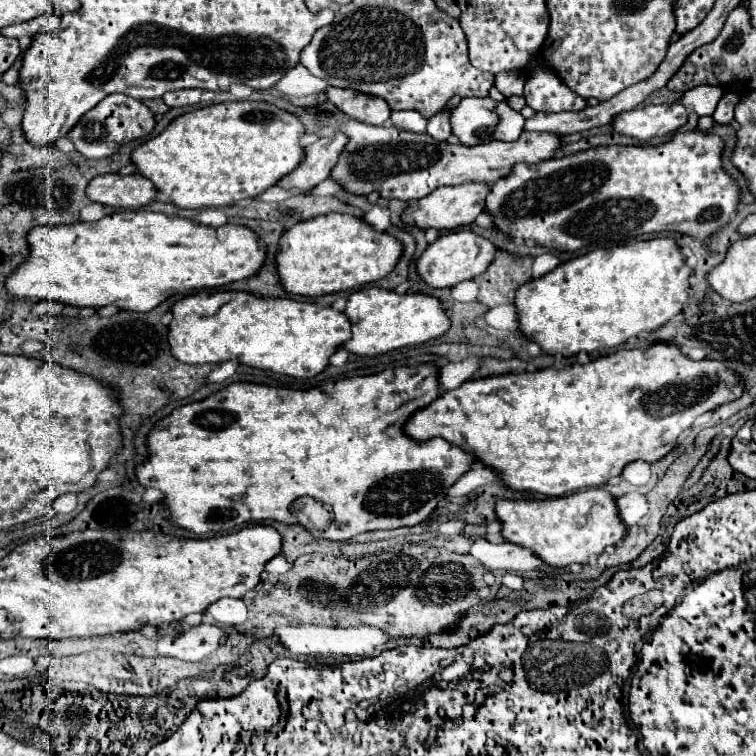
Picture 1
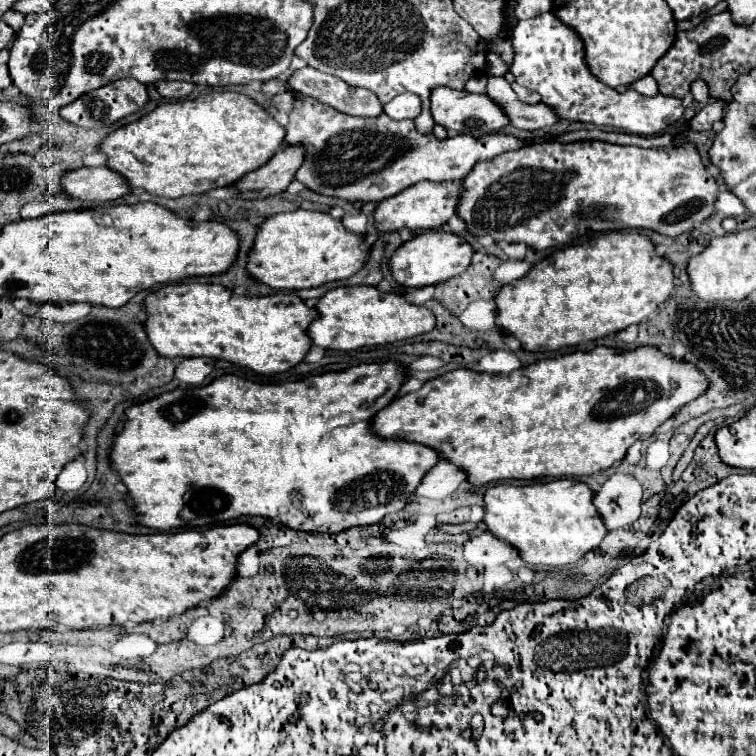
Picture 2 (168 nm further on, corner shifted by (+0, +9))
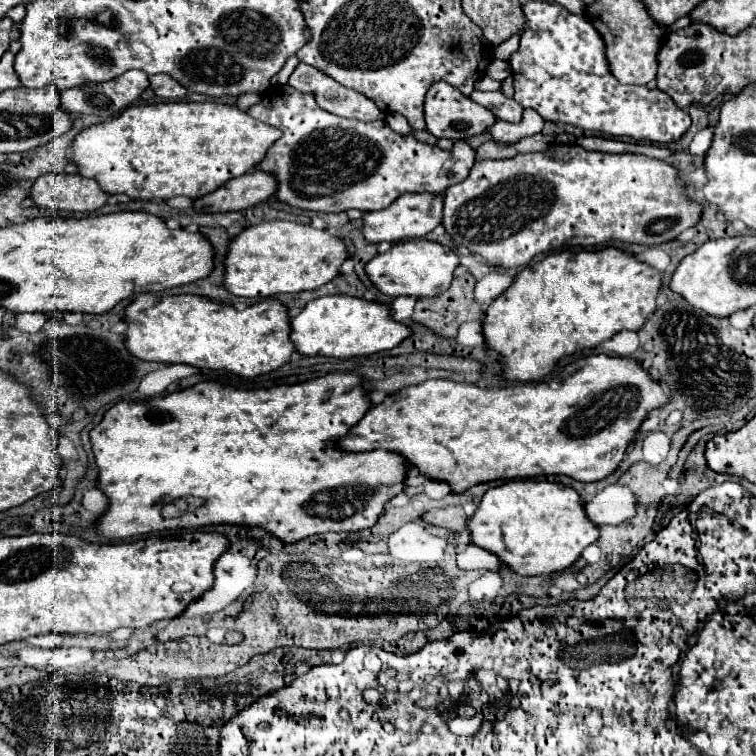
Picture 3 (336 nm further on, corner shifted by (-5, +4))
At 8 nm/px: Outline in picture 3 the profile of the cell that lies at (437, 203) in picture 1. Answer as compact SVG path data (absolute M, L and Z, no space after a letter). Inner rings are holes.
M405 193L389 207L381 211L371 211L363 215L363 235L369 243L381 241L401 241L401 239L415 239L425 237L437 225L441 225L441 209L443 209L443 195L433 193Z

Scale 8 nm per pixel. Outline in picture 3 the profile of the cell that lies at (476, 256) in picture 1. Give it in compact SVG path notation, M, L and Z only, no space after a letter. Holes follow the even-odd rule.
M411 239L395 243L387 253L379 253L365 265L369 279L375 287L391 297L413 295L413 297L433 297L449 289L453 273L459 267L459 257L445 245L427 239Z

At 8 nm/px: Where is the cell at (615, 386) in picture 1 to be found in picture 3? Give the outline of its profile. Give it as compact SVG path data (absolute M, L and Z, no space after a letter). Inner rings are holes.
M591 355L579 361L569 363L557 377L549 381L537 381L537 383L525 383L525 385L513 385L513 387L503 387L503 389L481 389L473 383L455 383L451 379L429 379L421 385L405 387L401 391L395 391L389 395L381 405L375 405L367 411L367 415L339 441L339 447L343 451L373 451L373 449L385 449L385 451L397 451L411 465L415 465L423 475L429 475L433 479L445 481L451 485L455 493L463 493L473 485L485 483L485 481L497 481L497 479L531 479L537 475L567 475L583 483L593 483L601 481L607 475L611 475L621 459L625 457L627 447L635 441L635 435L641 427L641 423L649 417L653 409L659 409L669 403L669 393L661 387L661 383L653 377L649 377L649 371L637 361L637 359L627 359L627 357L609 357L609 355Z

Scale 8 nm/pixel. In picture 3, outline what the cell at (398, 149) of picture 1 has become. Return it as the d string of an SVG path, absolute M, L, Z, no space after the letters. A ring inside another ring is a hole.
M291 85L283 87L271 87L261 95L261 103L249 107L249 115L257 121L269 123L283 131L283 137L267 151L265 159L257 165L257 169L263 169L267 173L273 173L279 181L277 187L277 199L309 211L323 211L323 213L341 213L349 209L359 209L363 213L379 211L391 205L399 195L403 193L443 193L449 185L455 185L459 181L465 181L469 175L473 163L475 163L475 151L465 141L455 141L451 151L439 149L437 145L427 145L417 141L413 135L399 135L395 133L385 121L357 121L357 119L345 119L337 117L333 113L325 113L311 95L305 95Z

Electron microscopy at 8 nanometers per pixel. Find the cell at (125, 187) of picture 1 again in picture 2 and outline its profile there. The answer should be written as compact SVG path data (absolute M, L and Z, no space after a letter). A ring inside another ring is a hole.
M106 166L70 170L60 180L64 194L84 202L110 202L128 194L128 182Z

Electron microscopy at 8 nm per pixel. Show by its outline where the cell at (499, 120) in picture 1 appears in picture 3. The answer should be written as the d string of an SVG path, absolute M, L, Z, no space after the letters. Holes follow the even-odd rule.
M437 81L427 97L425 97L425 123L431 135L435 135L437 139L447 137L447 139L469 139L471 135L481 135L489 131L489 125L493 125L493 121L497 121L497 117L493 117L493 113L489 113L489 109L485 109L479 103L473 103L469 97L461 95L457 89L453 89L449 83L445 81Z

